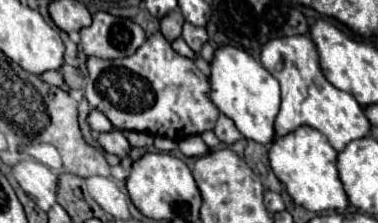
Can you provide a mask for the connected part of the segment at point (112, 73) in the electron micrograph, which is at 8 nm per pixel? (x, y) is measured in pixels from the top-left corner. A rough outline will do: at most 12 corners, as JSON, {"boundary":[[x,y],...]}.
{"boundary":[[162,33],[88,59],[84,97],[120,131],[214,127],[210,81]]}

